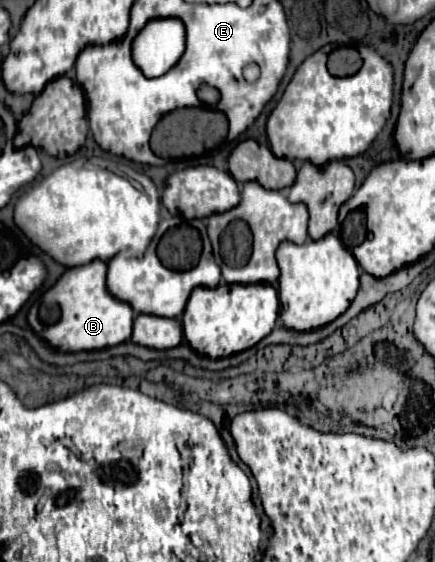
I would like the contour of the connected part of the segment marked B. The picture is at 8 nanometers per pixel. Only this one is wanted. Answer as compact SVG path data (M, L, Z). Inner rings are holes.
M92 261L88 265L66 269L62 277L46 291L46 295L46 299L40 299L30 309L28 325L48 347L58 353L100 351L106 347L116 347L132 335L134 311L128 303L122 303L108 293L104 261ZM58 309L62 309L62 317L58 317Z

